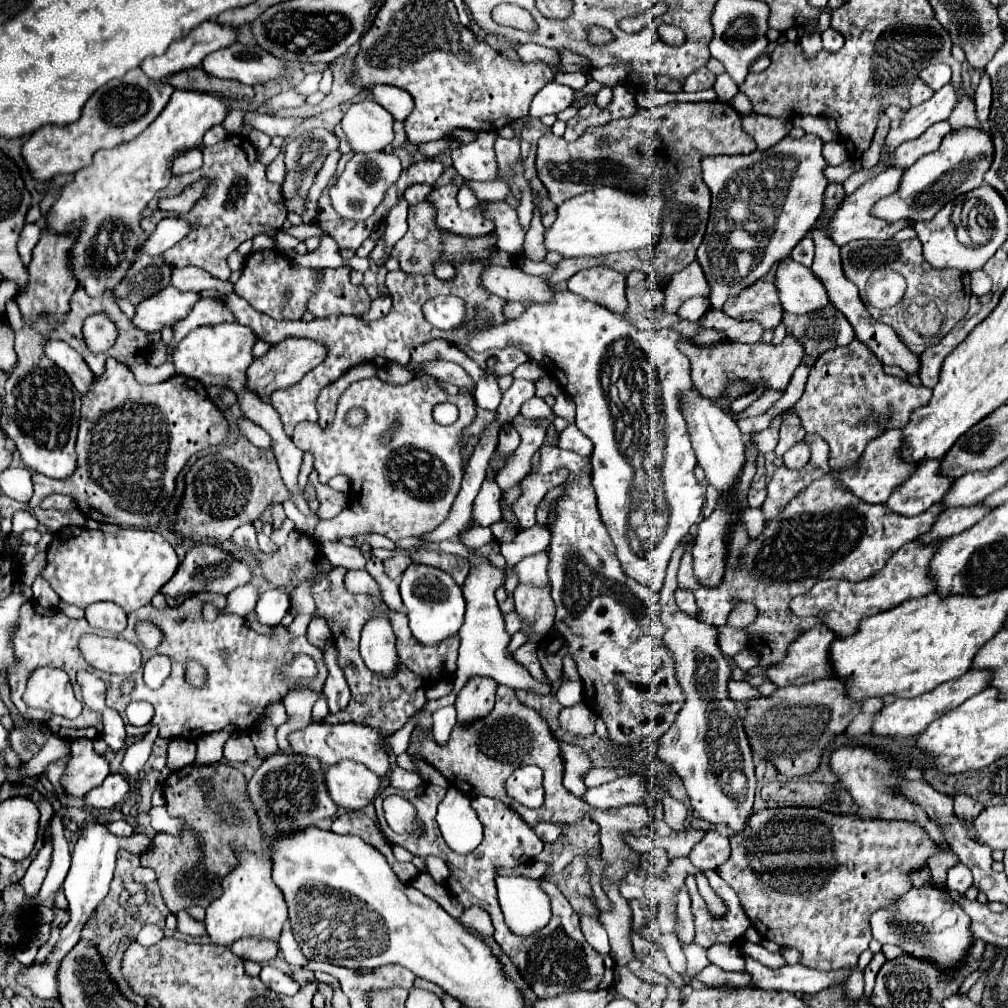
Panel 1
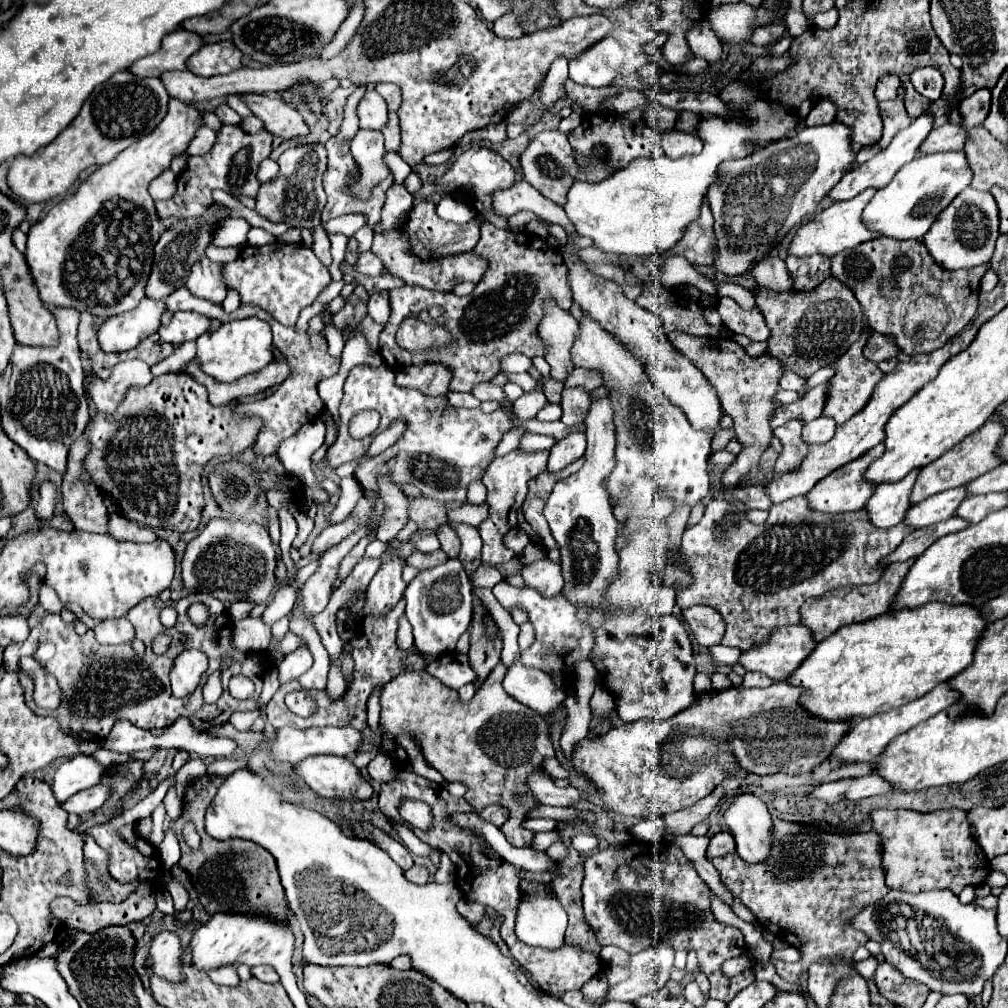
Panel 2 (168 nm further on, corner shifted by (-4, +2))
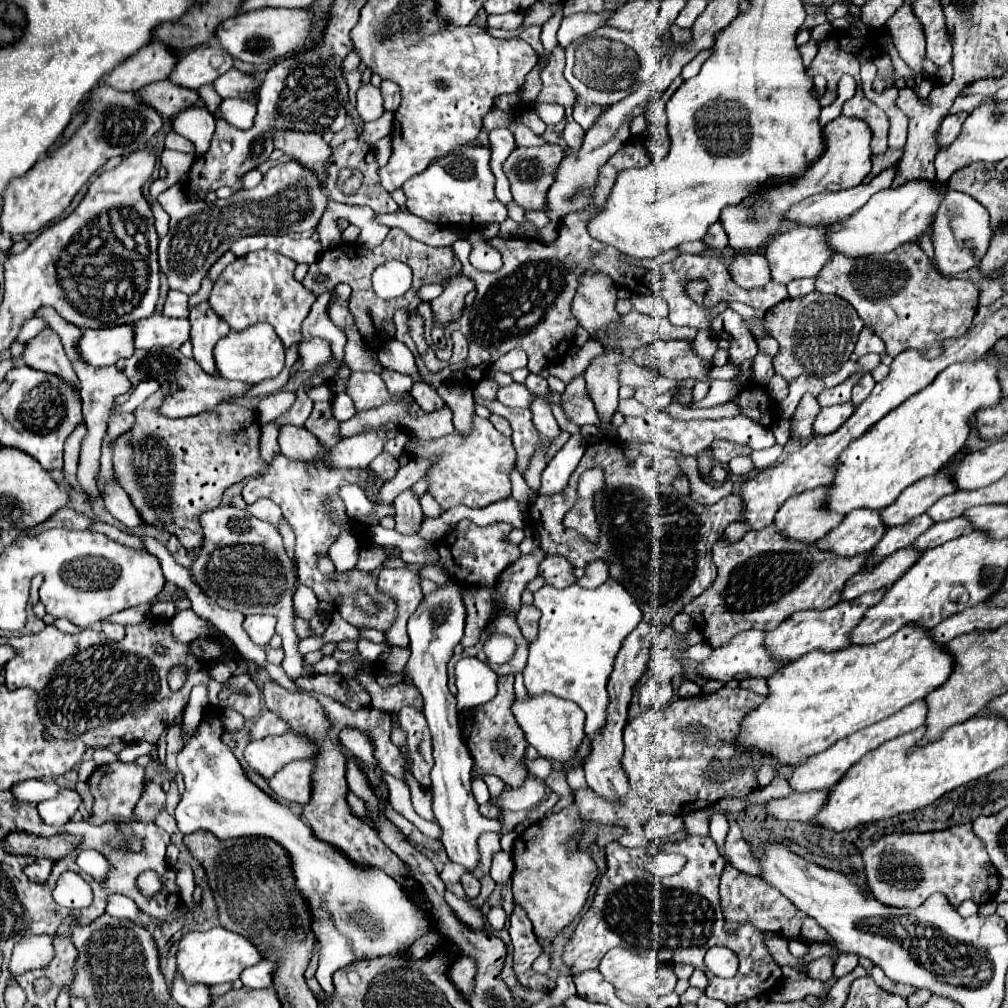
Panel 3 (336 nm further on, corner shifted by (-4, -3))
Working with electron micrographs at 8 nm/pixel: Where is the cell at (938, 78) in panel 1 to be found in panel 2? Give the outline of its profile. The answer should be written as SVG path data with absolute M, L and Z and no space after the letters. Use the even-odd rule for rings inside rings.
M919 68L911 74L915 90L927 100L937 100L943 92L943 76L937 68Z

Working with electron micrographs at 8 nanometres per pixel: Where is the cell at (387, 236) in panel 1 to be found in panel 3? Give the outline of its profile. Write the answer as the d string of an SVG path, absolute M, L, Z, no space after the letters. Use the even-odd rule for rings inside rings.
M383 137L383 139L377 143L375 155L377 155L377 163L379 163L381 167L389 161L389 157L391 157L391 137Z

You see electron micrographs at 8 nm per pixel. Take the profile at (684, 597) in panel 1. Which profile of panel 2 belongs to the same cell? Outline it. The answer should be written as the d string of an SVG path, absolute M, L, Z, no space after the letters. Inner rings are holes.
M691 606L683 610L683 618L701 646L713 646L721 642L725 634L725 622L717 610L709 606Z

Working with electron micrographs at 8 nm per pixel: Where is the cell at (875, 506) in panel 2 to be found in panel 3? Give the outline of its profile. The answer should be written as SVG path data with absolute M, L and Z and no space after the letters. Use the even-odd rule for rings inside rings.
M853 509L839 527L829 531L821 543L821 549L829 549L837 555L857 555L873 549L887 527L881 519L881 509Z

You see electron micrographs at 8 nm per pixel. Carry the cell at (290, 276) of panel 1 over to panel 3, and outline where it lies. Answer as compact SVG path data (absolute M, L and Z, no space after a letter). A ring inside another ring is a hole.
M255 251L255 253L249 253L245 257L239 257L231 265L227 265L227 269L217 279L217 283L209 295L209 305L213 307L213 311L219 317L223 317L229 323L229 327L233 331L243 331L259 321L273 325L273 329L279 335L279 339L283 341L283 345L289 347L289 345L301 341L301 323L309 315L311 305L317 299L317 295L313 291L309 293L309 289L295 279L295 275L293 275L295 267L297 267L297 263L293 259L289 259L281 253L273 253L273 251Z

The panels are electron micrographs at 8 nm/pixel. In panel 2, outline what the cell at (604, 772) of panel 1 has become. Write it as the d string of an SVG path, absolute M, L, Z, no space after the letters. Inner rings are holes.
M545 758L541 766L543 766L543 770L545 770L551 778L567 778L567 776L569 776L569 772L567 772L555 758Z

